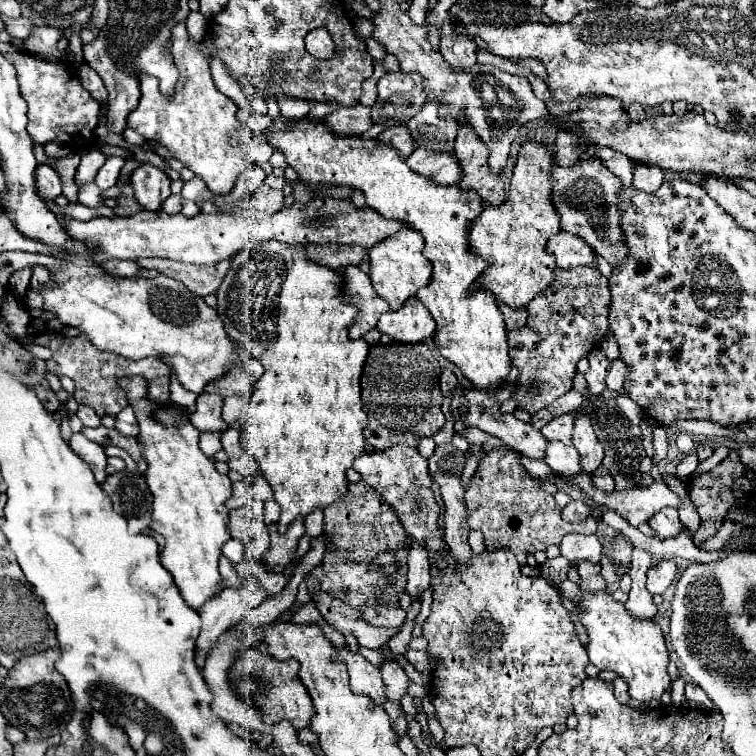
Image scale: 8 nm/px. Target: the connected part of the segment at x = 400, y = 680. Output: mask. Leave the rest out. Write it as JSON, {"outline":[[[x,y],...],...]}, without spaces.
{"outline":[[[388,660],[388,662],[382,664],[380,672],[382,672],[384,684],[386,684],[386,696],[388,696],[388,700],[400,704],[400,700],[404,698],[404,694],[408,690],[408,676],[406,676],[402,664],[398,664],[394,660]]]}

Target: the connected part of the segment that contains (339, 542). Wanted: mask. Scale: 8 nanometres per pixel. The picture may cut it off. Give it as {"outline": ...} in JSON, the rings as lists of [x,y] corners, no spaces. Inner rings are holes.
{"outline":[[[350,482],[348,494],[324,510],[324,538],[326,552],[322,560],[322,590],[332,592],[336,598],[354,608],[378,604],[378,598],[384,598],[384,594],[388,604],[398,604],[400,594],[406,592],[406,560],[410,552],[410,538],[402,528],[396,512],[382,502],[374,488],[366,486],[364,482]],[[382,550],[392,550],[402,562],[392,588],[380,572],[368,572],[372,558]]]}

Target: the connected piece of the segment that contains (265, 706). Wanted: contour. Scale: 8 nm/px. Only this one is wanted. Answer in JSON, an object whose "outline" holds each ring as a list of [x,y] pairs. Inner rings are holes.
{"outline":[[[248,648],[242,652],[242,660],[238,654],[238,660],[232,662],[228,680],[244,704],[258,708],[264,724],[278,724],[282,720],[288,720],[288,722],[292,722],[292,726],[296,730],[302,730],[310,724],[310,720],[314,716],[314,704],[312,704],[312,698],[310,698],[306,686],[302,684],[302,680],[298,676],[296,660],[278,662],[270,654],[260,652],[258,648]]]}

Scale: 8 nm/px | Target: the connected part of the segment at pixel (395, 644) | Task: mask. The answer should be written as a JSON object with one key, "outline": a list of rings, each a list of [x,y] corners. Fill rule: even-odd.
{"outline":[[[416,602],[414,606],[410,606],[410,612],[408,612],[406,622],[404,622],[404,626],[400,628],[400,632],[388,642],[388,650],[390,650],[390,652],[406,656],[406,652],[408,652],[408,642],[410,642],[410,638],[412,638],[412,628],[414,628],[412,620],[416,618],[418,612],[420,612],[420,604]]]}

